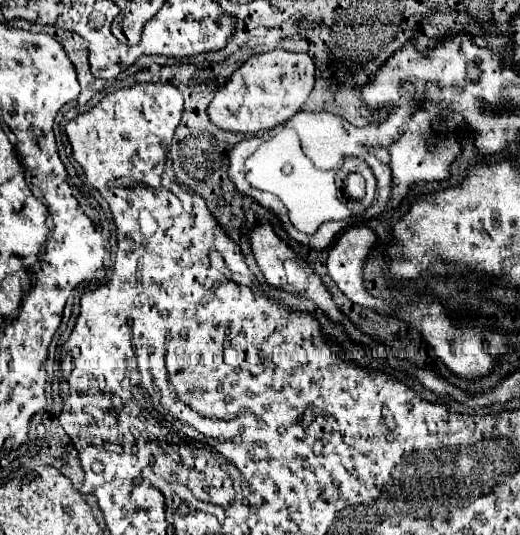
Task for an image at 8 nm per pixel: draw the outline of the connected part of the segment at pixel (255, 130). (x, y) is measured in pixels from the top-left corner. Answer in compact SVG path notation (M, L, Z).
M285 50L255 54L235 70L225 88L217 92L215 100L209 104L209 118L215 126L229 132L241 132L245 136L267 132L301 112L301 106L313 90L313 82L315 64L307 54Z

